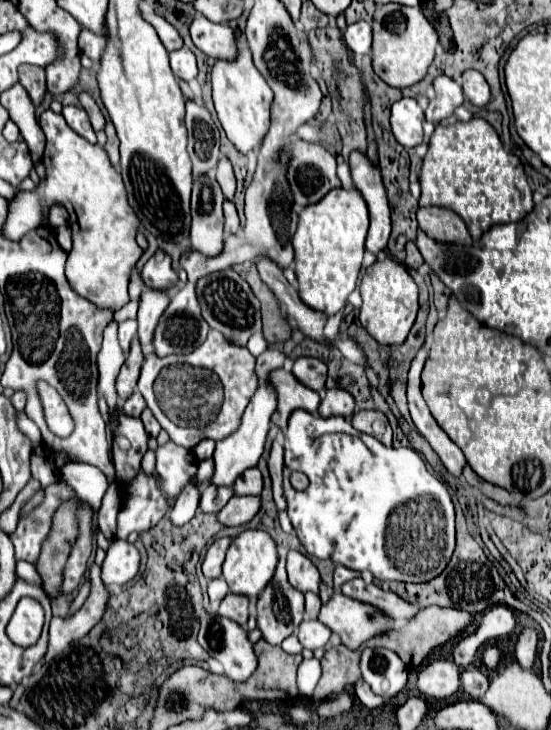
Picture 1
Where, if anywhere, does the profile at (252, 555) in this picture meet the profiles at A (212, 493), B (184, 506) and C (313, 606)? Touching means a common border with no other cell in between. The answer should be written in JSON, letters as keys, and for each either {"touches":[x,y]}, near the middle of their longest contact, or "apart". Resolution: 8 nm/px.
{"A":"apart","B":"apart","C":"apart"}

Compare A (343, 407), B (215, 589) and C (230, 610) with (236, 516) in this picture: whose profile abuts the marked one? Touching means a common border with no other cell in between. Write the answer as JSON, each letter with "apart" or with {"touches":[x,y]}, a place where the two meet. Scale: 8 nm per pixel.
{"A":"apart","B":"apart","C":"apart"}

